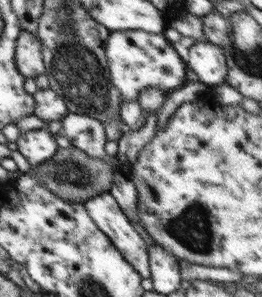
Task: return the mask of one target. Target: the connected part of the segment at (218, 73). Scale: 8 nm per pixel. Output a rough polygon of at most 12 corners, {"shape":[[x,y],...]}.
{"shape":[[216,43],[189,48],[187,66],[211,89],[228,74]]}

